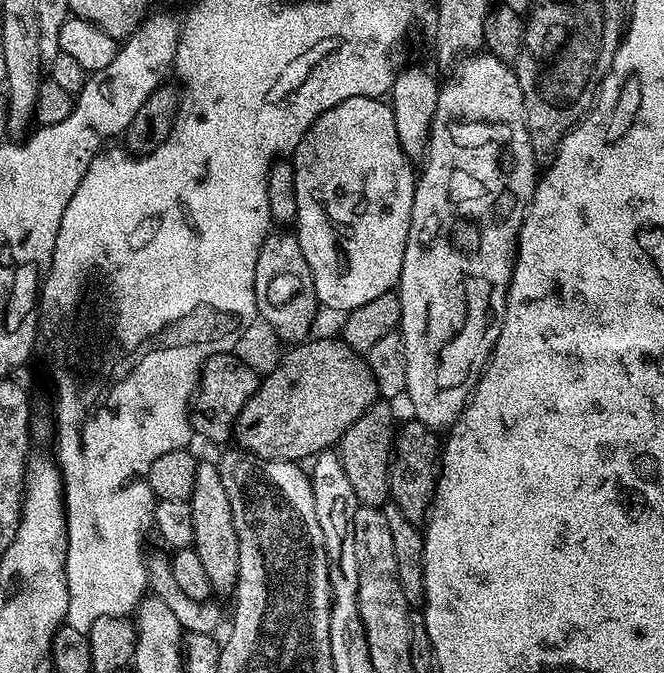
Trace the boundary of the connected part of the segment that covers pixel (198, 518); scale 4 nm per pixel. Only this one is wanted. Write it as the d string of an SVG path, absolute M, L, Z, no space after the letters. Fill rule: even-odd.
M197 463L194 490L187 501L192 515L192 547L206 569L206 578L210 578L217 593L231 593L236 587L238 574L238 534L234 530L230 498L226 498L226 486L222 486L222 476L215 463Z

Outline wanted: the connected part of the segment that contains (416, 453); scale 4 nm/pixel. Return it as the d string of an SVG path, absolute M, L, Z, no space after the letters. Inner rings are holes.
M408 418L404 425L394 432L392 462L388 465L388 491L391 503L398 506L400 513L410 523L419 525L425 519L436 495L438 479L438 440L437 433L415 418Z

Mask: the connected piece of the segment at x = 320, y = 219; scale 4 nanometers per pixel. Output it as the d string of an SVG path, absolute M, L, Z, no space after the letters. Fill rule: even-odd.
M365 96L346 98L346 102L338 102L338 106L323 112L310 126L310 130L306 130L306 134L291 157L290 163L296 169L294 190L298 198L294 234L300 240L300 249L310 266L317 301L323 306L333 307L334 310L340 310L347 314L355 310L356 307L364 306L366 302L373 301L379 295L392 292L400 282L402 258L406 254L406 238L410 234L410 226L412 225L412 207L414 206L418 172L415 167L412 169L413 161L403 152L402 142L398 138L398 129L394 126L391 103L380 98L366 98Z

